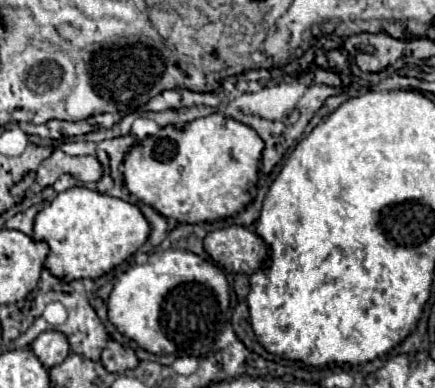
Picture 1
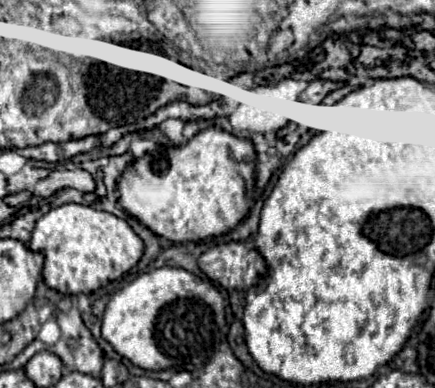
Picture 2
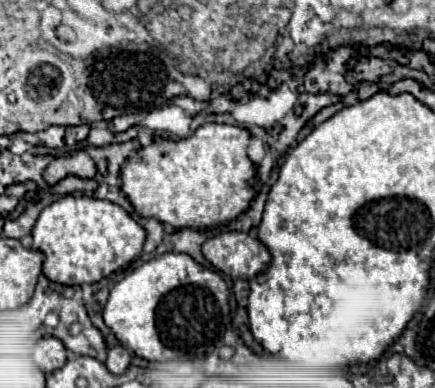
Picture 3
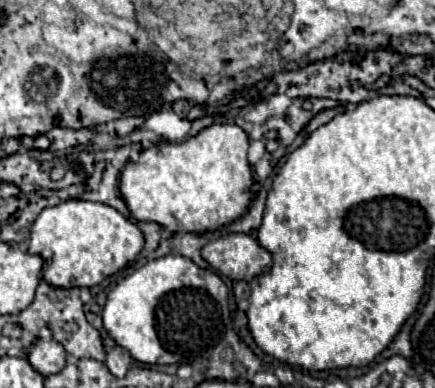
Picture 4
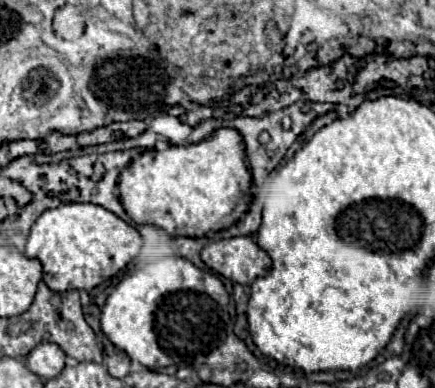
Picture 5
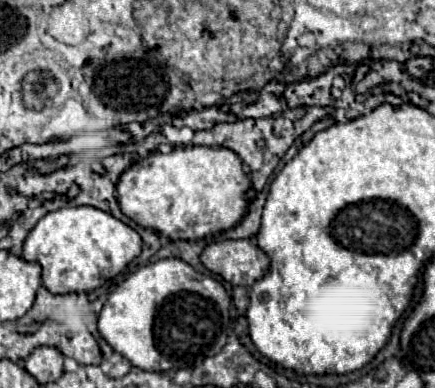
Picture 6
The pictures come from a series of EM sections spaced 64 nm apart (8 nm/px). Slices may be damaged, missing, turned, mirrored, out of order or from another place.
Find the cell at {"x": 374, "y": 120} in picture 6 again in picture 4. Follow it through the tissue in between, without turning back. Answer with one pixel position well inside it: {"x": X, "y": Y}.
{"x": 358, "y": 212}

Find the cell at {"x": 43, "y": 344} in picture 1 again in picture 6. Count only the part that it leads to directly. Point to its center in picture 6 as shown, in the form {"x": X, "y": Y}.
{"x": 46, "y": 365}

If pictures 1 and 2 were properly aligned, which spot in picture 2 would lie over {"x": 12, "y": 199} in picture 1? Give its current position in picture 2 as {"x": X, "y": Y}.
{"x": 9, "y": 208}

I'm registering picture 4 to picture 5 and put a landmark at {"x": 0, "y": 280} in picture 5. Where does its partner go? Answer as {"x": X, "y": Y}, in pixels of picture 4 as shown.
{"x": 0, "y": 280}

